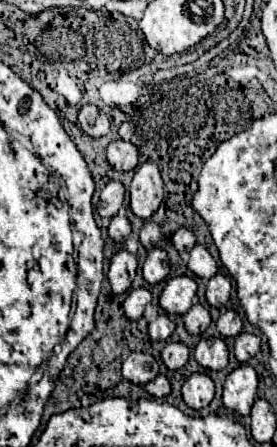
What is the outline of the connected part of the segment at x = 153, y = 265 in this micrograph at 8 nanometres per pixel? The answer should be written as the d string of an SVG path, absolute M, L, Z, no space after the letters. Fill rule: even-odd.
M155 248L153 252L149 252L145 264L143 264L143 278L149 284L157 284L161 280L165 280L169 274L169 258L167 252L161 248Z

